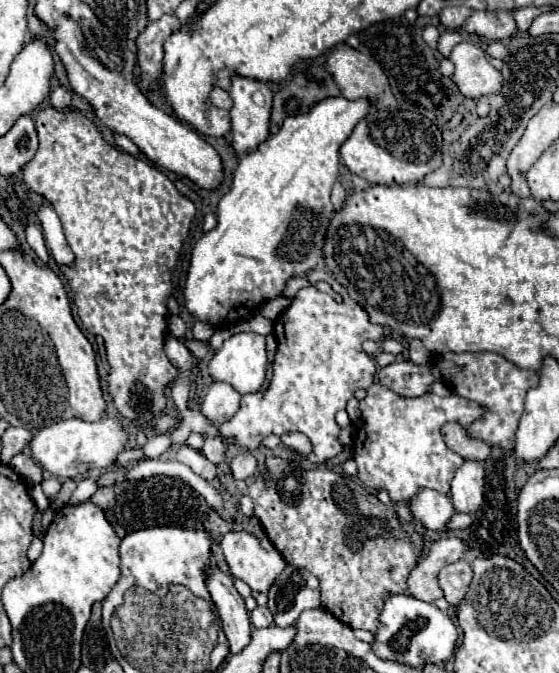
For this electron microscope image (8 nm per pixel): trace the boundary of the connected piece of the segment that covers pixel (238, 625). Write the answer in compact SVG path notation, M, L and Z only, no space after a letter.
M225 565L207 571L207 589L219 611L223 633L229 639L231 653L243 651L251 643L251 621L243 597L233 587L233 577Z

